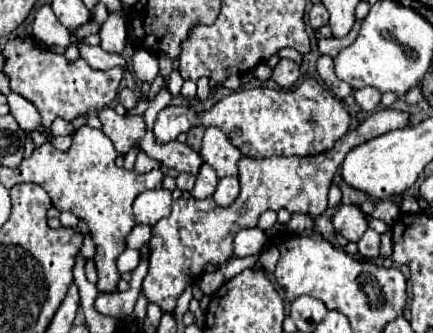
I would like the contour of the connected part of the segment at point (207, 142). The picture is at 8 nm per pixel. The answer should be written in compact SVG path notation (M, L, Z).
M208 127L204 137L202 137L202 149L200 155L204 159L204 163L208 163L218 177L226 177L238 175L238 159L242 157L242 153L238 153L238 149L234 149L234 145L230 145L228 137L218 129L218 127Z

